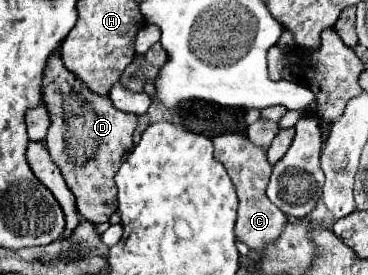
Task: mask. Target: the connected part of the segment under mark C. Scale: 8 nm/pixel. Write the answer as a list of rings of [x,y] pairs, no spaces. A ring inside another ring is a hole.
[[[226,132],[226,134],[220,134],[214,138],[214,158],[224,164],[226,172],[232,178],[236,192],[238,192],[240,208],[238,208],[238,222],[236,222],[236,238],[242,240],[244,244],[248,244],[248,248],[252,252],[260,254],[264,250],[264,244],[274,242],[282,234],[282,230],[288,222],[286,214],[280,208],[276,208],[266,196],[266,186],[268,186],[270,172],[272,172],[272,166],[266,158],[266,150],[252,144],[242,134]]]

